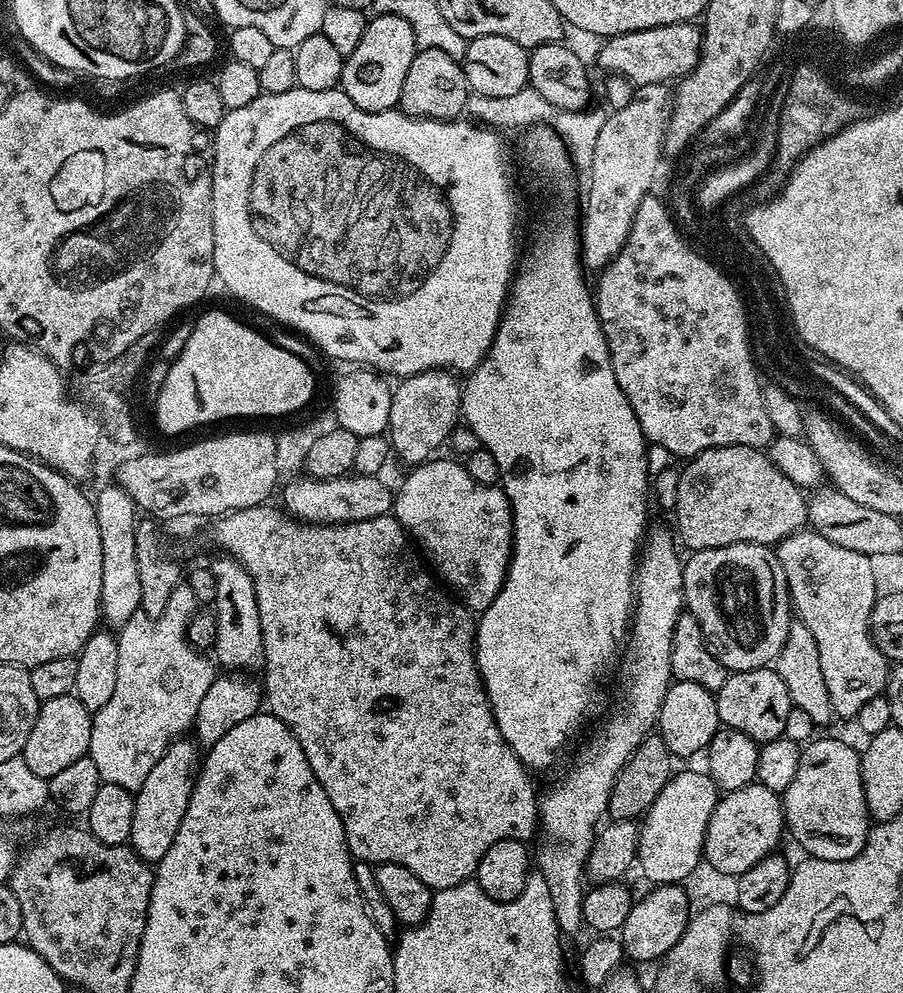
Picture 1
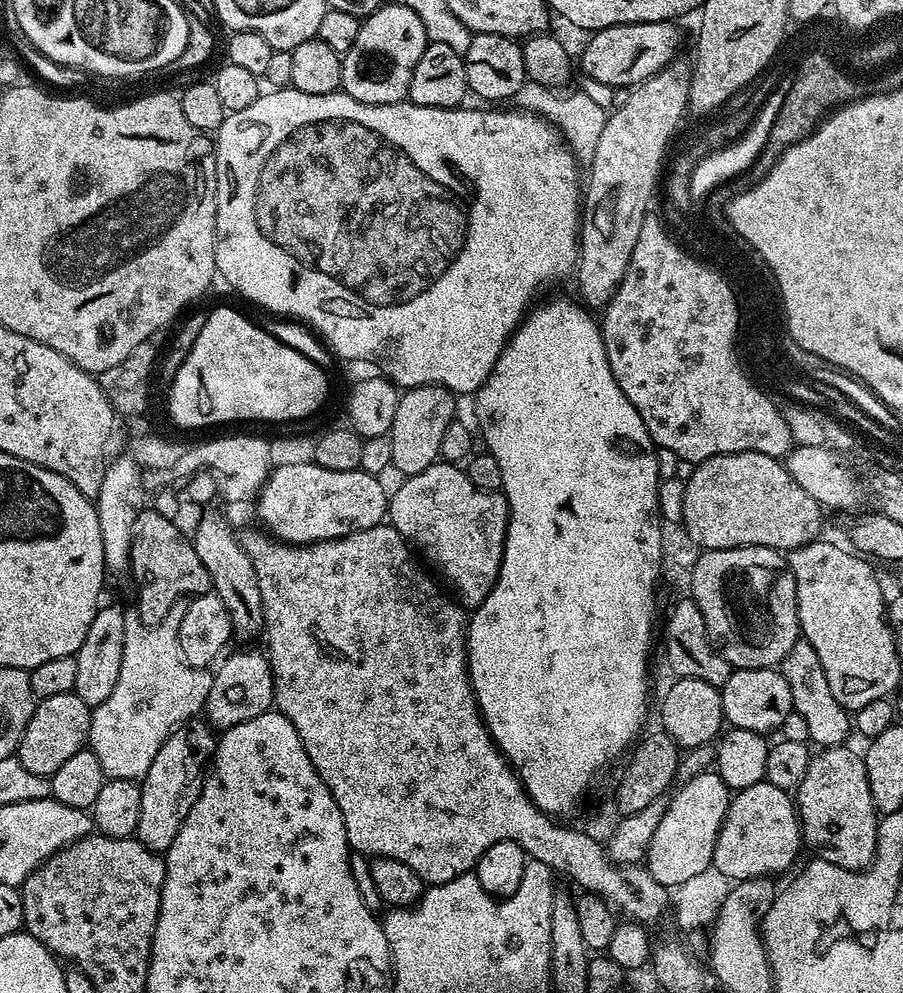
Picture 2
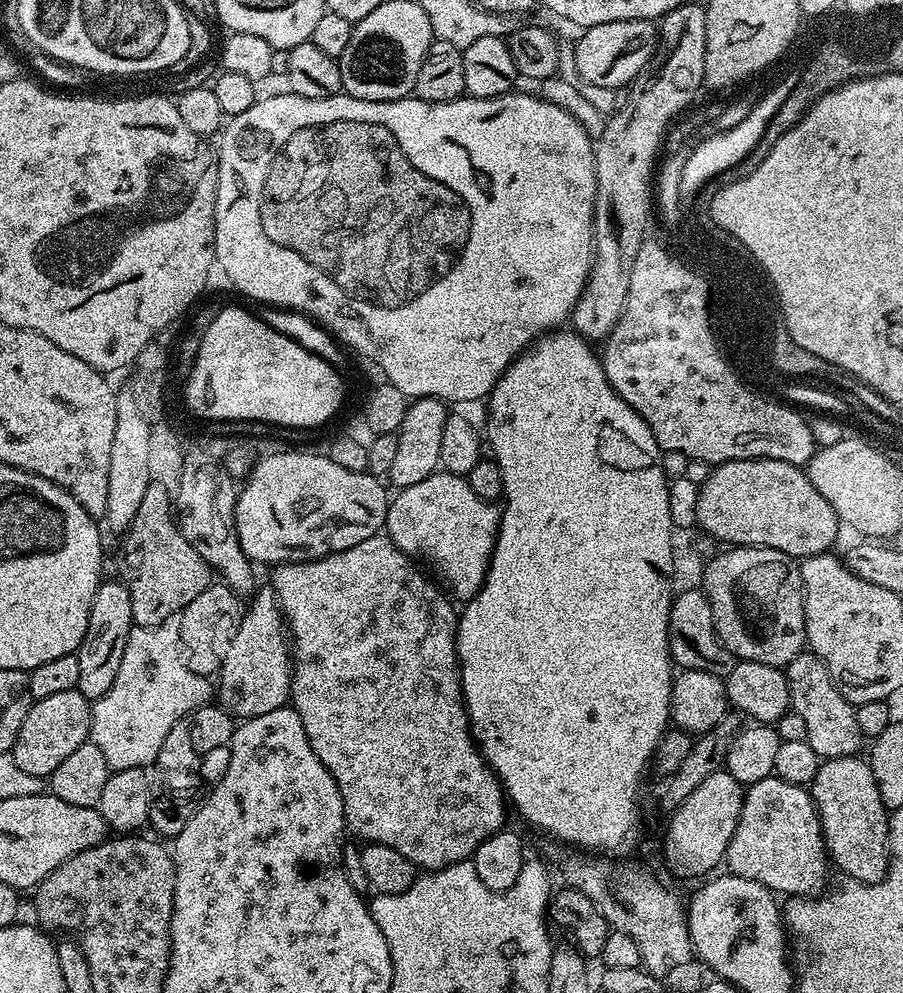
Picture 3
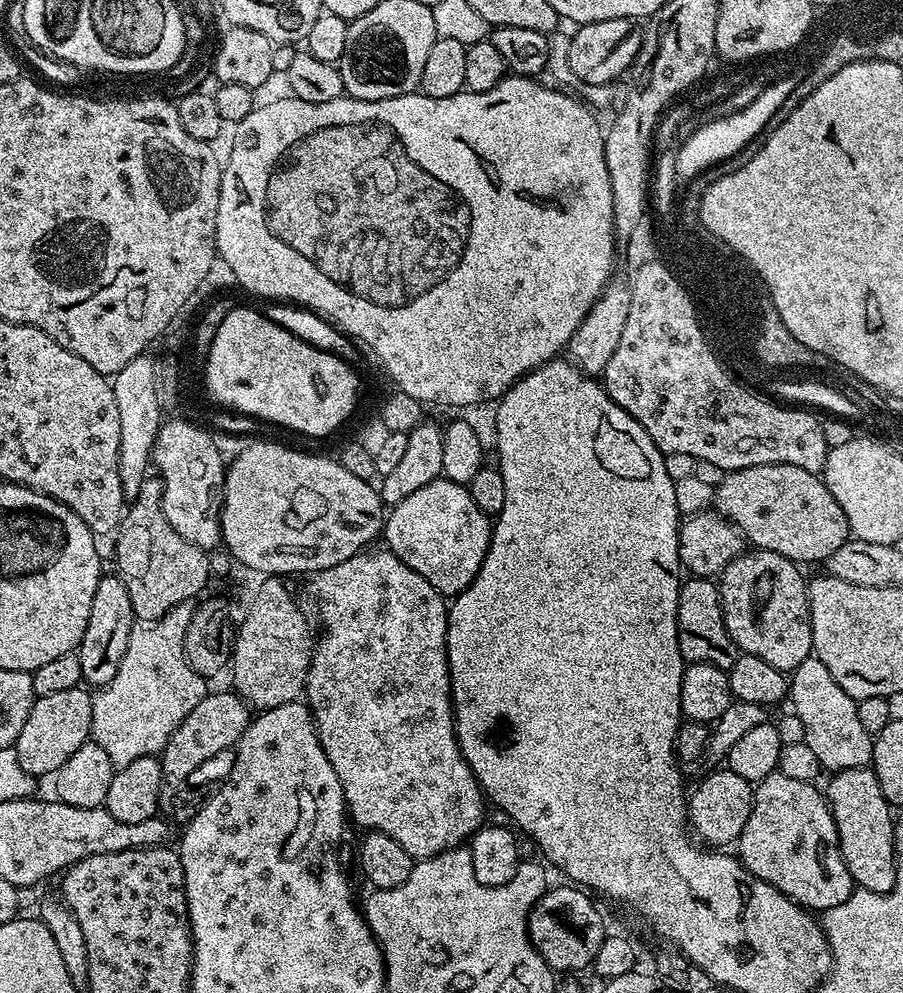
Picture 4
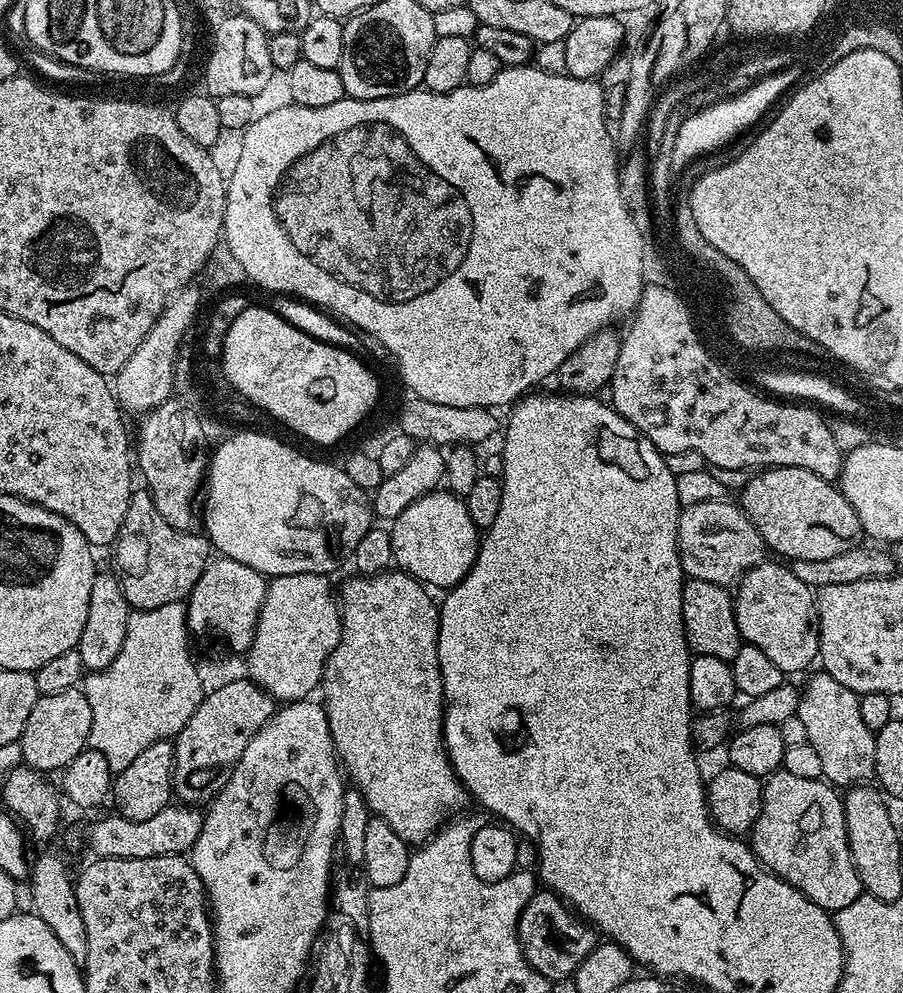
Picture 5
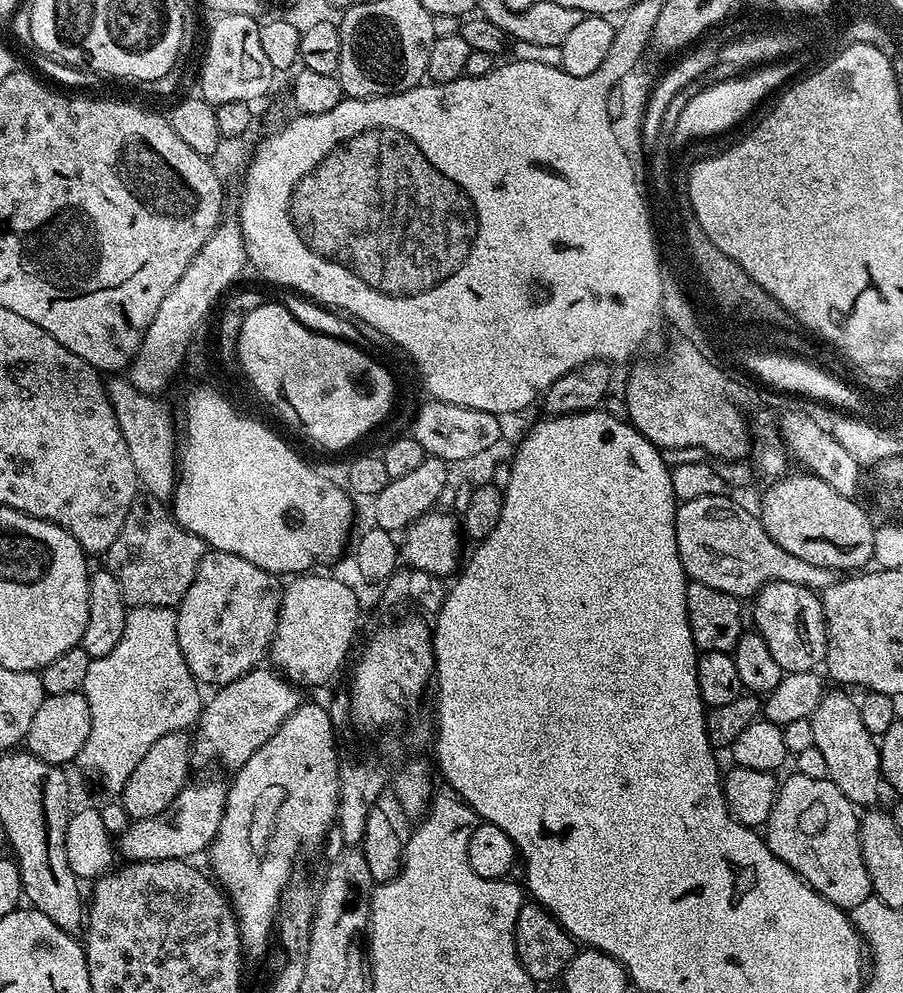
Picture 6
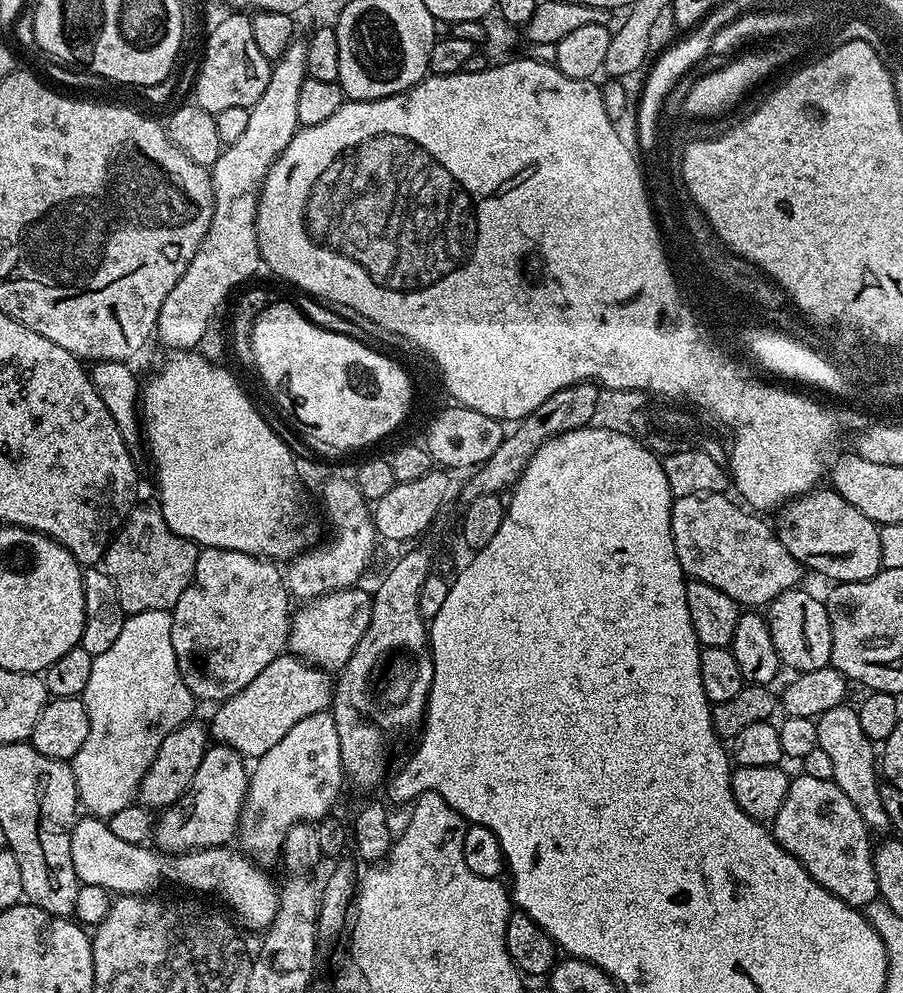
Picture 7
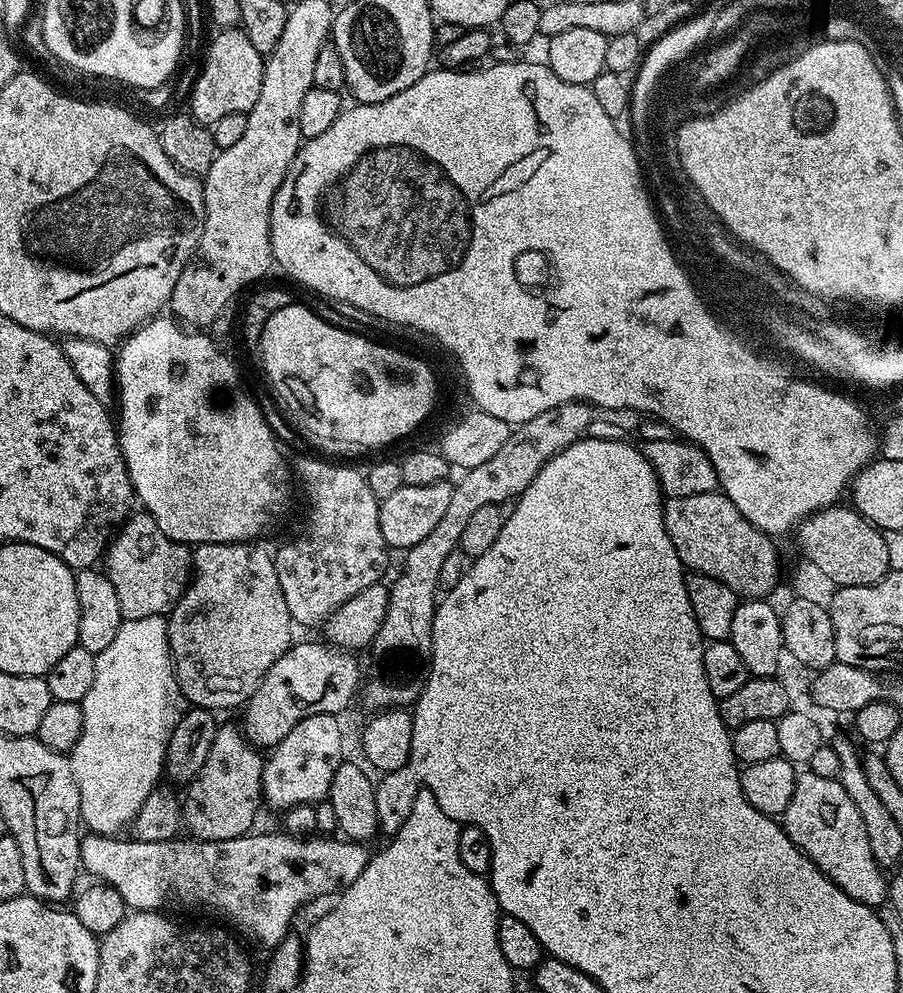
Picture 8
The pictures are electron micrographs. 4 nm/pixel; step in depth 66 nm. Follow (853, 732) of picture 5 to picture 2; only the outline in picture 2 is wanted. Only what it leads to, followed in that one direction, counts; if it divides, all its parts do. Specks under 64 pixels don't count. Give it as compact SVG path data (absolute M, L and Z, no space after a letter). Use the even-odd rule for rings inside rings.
M803 638L790 646L790 654L778 666L779 672L786 678L786 686L790 686L790 698L792 699L792 711L802 714L806 727L810 729L809 741L821 749L838 748L845 743L844 740L854 728L850 719L849 709L843 708L834 698L830 690L830 682L826 682L826 670L822 670L822 662L818 653L810 642Z

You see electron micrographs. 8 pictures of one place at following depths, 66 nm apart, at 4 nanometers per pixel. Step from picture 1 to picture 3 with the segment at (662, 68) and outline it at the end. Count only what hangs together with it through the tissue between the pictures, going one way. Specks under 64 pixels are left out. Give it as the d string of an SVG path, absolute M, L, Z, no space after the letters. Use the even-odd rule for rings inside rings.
M650 20L602 22L598 26L583 29L579 35L580 41L572 52L572 64L576 67L577 74L596 88L623 89L631 85L653 63L658 52L658 28Z

